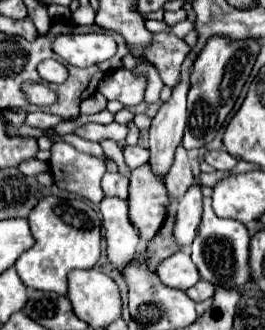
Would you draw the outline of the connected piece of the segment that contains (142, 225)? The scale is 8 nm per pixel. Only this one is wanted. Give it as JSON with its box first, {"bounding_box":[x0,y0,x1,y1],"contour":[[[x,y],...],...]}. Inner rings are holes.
{"bounding_box":[129,164,169,240],"contour":[[[149,164],[131,172],[129,184],[129,220],[133,220],[139,238],[153,240],[159,232],[167,206],[169,196],[165,184],[149,170]]]}

